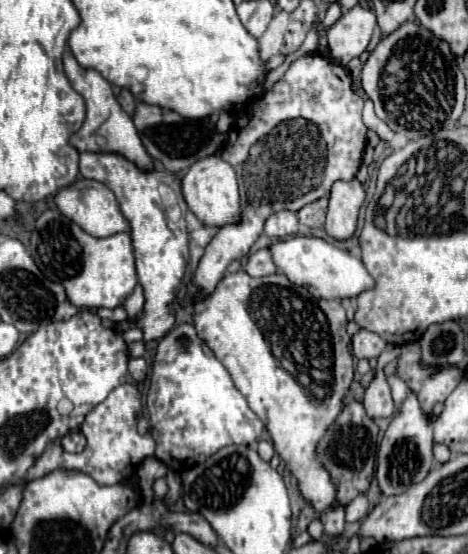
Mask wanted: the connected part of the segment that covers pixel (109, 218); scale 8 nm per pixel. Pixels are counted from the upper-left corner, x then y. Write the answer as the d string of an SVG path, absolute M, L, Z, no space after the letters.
M78 179L72 185L60 189L54 201L60 213L64 213L70 221L80 225L86 233L92 233L94 237L110 237L120 231L130 231L130 223L122 215L114 193L104 183L98 183L92 179Z

